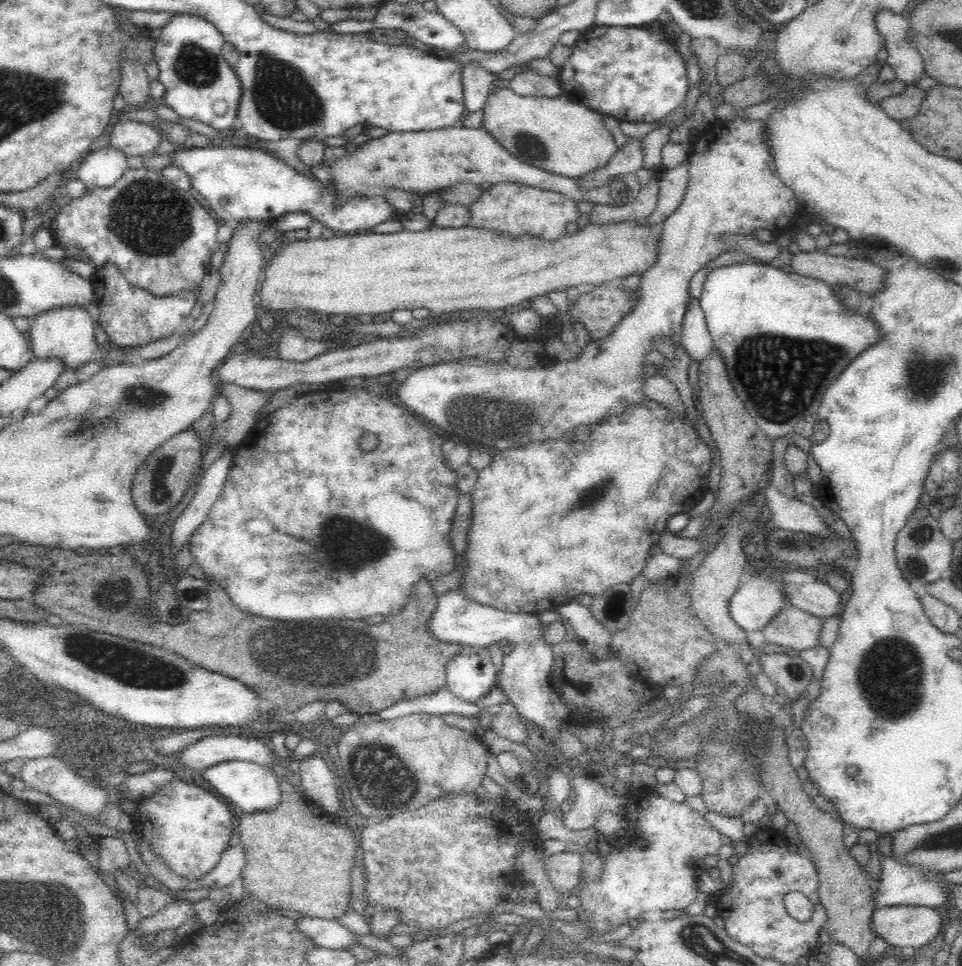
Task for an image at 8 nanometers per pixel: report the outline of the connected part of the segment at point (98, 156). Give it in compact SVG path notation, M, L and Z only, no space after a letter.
M112 147L88 152L80 163L77 178L90 188L108 188L129 168L127 162L124 152Z

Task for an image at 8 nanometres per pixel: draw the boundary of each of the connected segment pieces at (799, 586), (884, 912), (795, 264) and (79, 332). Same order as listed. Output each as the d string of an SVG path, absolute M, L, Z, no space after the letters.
M789 569L788 572L778 570L778 573L786 585L784 593L790 605L822 620L842 616L845 606L840 601L841 594L822 584L812 571Z
M884 906L871 916L871 929L890 946L916 950L929 943L944 920L944 909L916 906Z
M824 250L792 254L789 270L823 280L832 288L836 284L847 284L870 296L885 285L885 270L881 266L868 259L830 255Z
M62 306L61 308L52 308L48 312L38 314L31 327L30 350L33 353L33 360L36 359L62 359L66 369L76 369L85 366L88 363L106 364L133 364L141 365L138 351L117 350L107 351L107 348L98 347L94 339L94 321L90 314L82 306Z

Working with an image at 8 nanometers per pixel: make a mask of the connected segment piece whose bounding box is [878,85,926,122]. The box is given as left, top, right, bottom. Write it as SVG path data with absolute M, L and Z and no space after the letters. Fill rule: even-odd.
M914 85L908 86L897 96L892 96L882 100L878 106L881 110L893 120L901 121L912 119L922 108L922 100L924 100L926 92Z

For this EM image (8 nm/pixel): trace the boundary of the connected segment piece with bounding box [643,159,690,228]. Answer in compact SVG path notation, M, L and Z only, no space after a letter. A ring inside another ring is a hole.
M688 159L678 166L669 167L659 178L659 195L656 210L643 219L644 223L652 226L652 228L662 226L666 218L680 206L686 194L688 182L690 182Z

